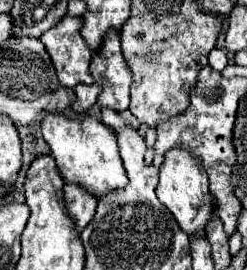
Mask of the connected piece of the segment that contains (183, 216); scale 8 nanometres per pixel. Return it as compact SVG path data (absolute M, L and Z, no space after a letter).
M171 148L165 152L165 160L161 164L159 184L157 184L157 196L167 206L167 210L175 216L181 230L187 234L205 234L207 220L213 214L211 194L209 194L209 182L207 172L201 164L201 158L185 148Z

